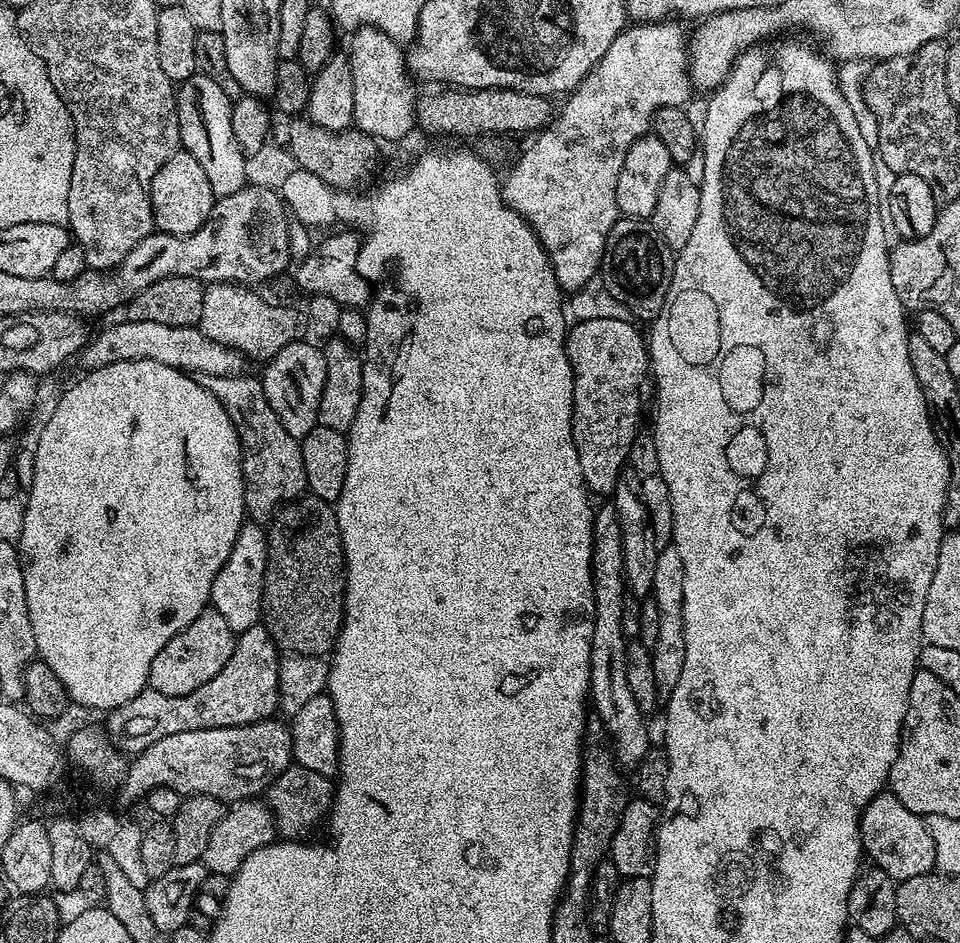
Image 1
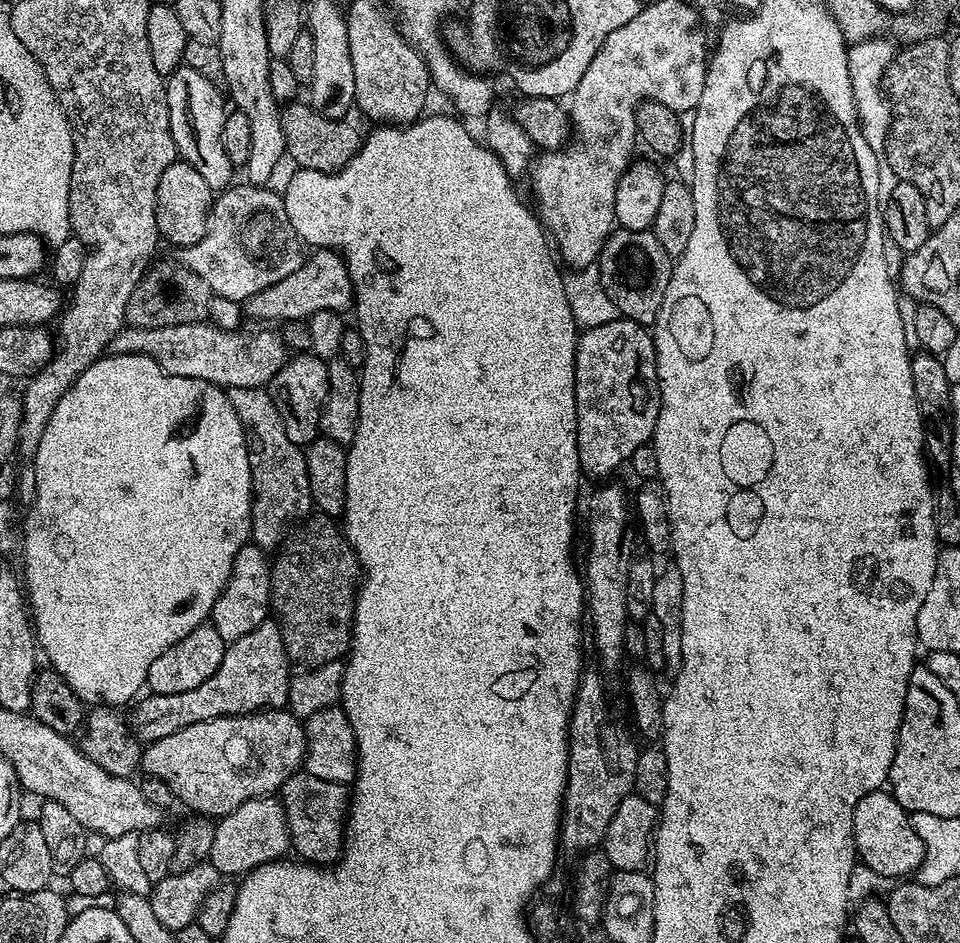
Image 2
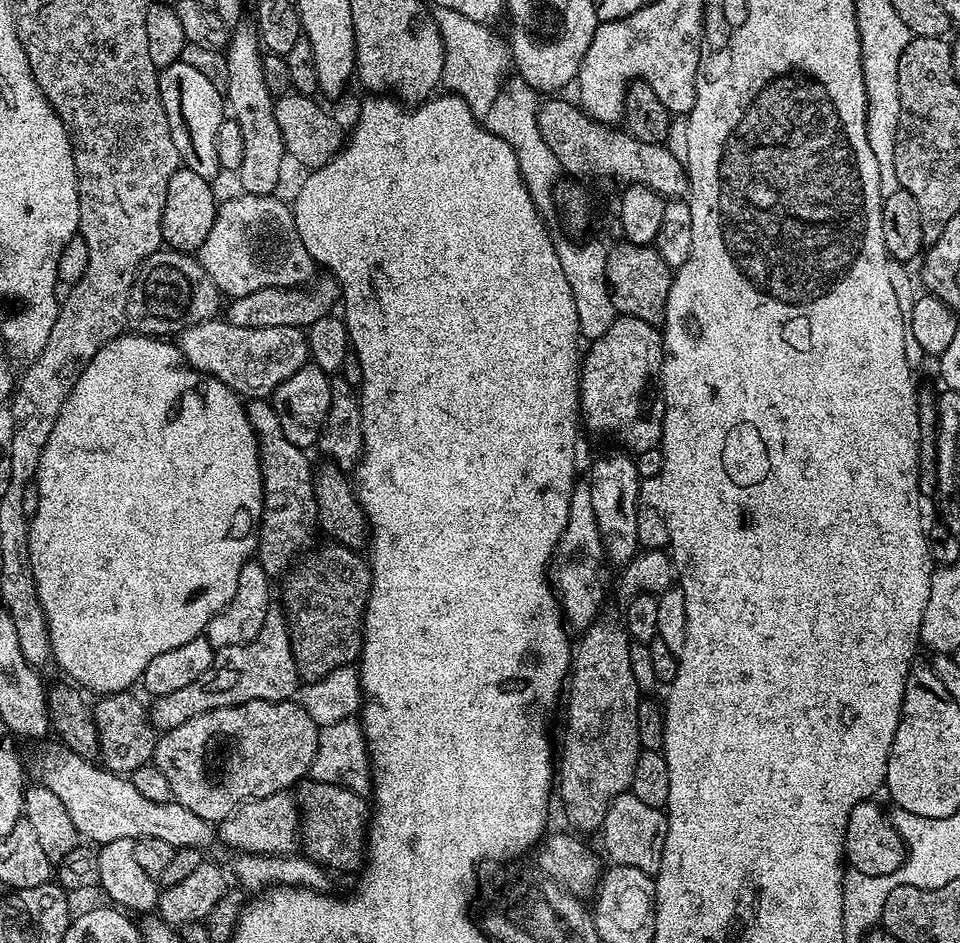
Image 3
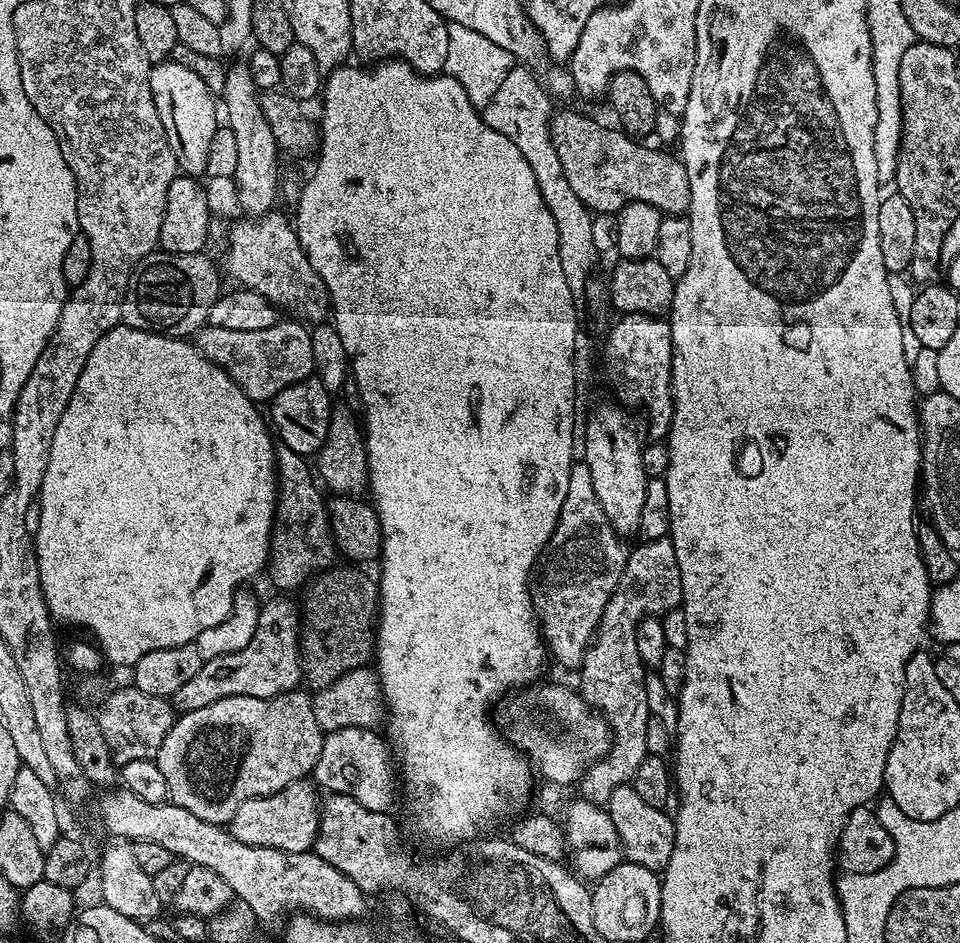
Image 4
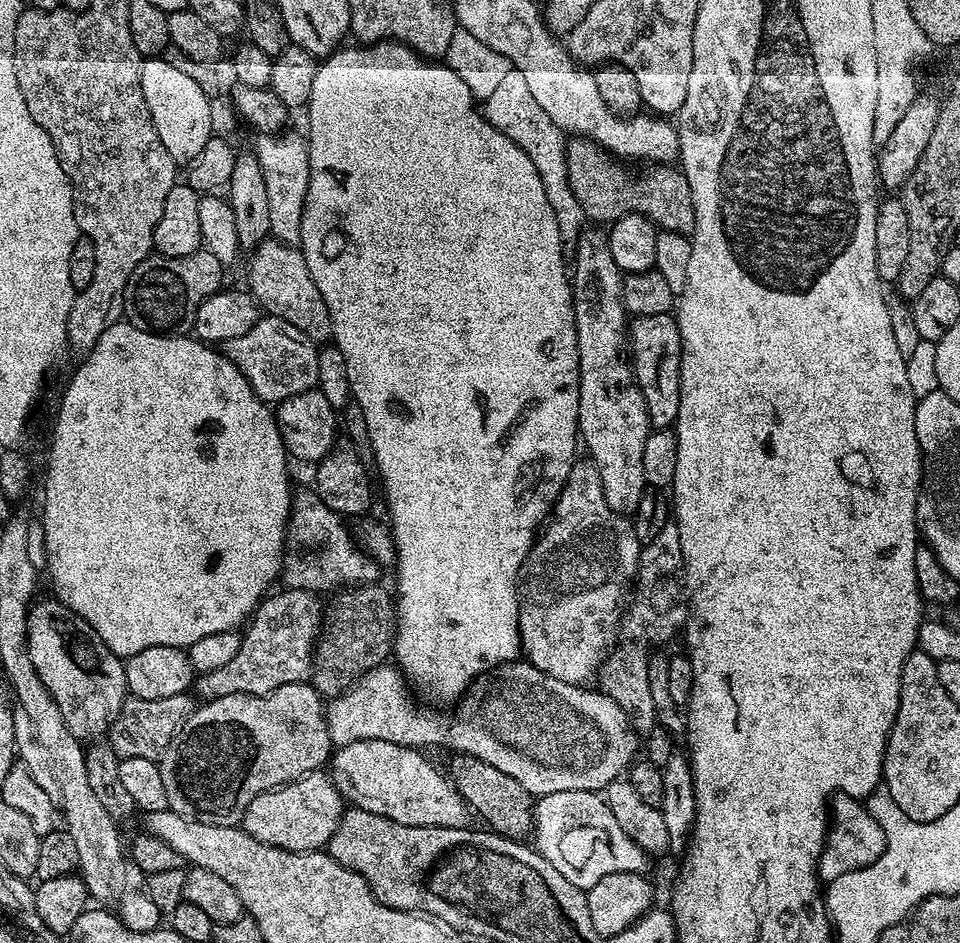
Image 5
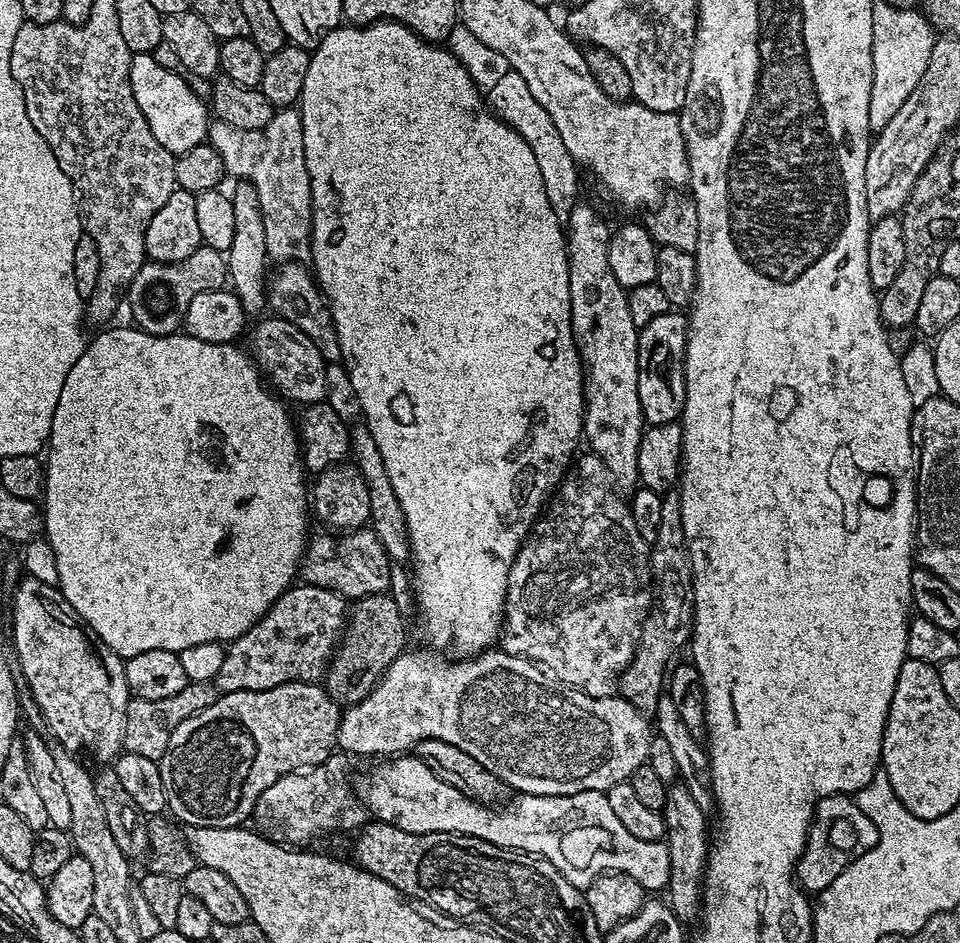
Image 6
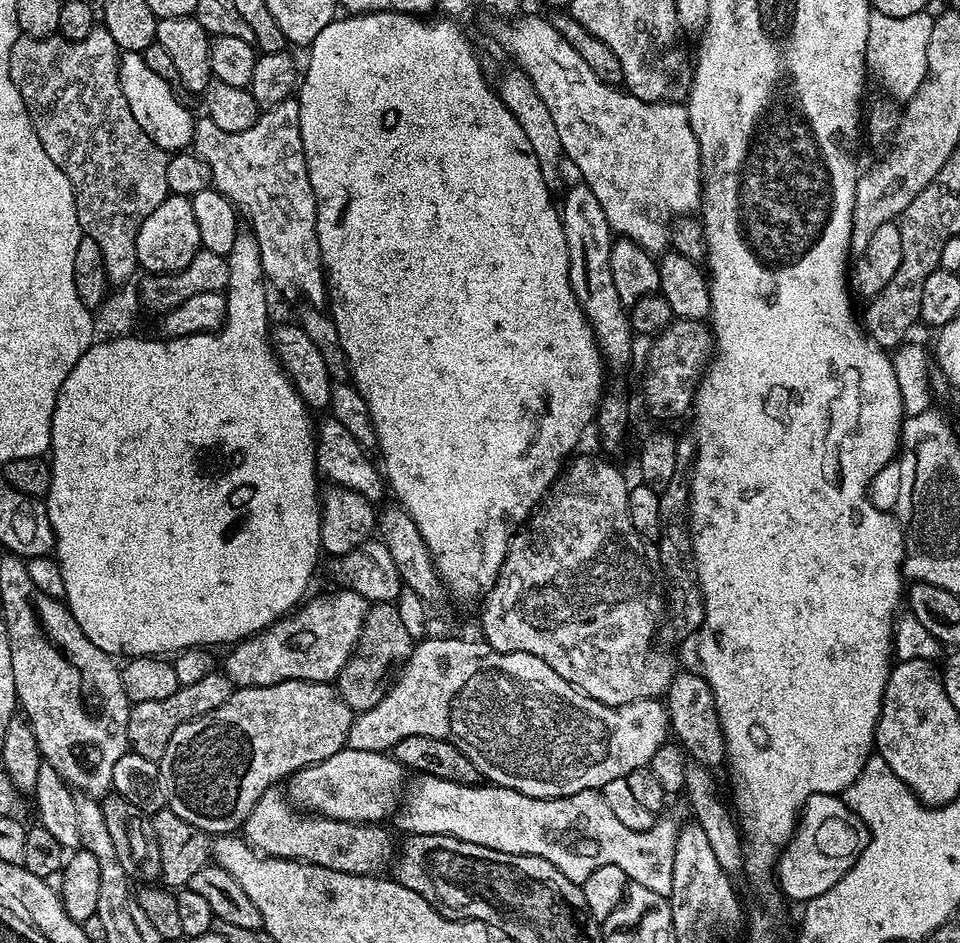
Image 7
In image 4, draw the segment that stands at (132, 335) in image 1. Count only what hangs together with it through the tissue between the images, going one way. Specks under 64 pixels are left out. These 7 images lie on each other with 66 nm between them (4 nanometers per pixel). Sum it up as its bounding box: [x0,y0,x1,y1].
[194,319,314,402]

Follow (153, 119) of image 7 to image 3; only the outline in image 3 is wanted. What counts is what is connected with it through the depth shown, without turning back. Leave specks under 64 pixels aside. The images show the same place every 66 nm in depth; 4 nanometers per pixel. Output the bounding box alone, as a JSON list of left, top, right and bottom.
[158,62,226,182]

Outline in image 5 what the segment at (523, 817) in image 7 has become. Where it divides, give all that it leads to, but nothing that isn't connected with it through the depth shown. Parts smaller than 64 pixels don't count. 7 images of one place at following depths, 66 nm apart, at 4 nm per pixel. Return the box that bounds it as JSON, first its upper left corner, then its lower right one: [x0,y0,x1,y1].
[330,740,649,890]

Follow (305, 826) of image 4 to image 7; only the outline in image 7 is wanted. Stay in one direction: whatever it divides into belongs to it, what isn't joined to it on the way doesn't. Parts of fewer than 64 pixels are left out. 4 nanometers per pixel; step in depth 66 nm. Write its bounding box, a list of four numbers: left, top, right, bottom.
[286,746,406,824]

